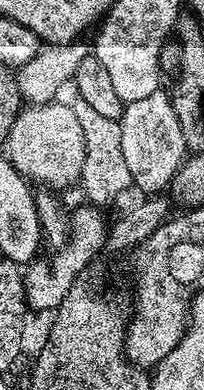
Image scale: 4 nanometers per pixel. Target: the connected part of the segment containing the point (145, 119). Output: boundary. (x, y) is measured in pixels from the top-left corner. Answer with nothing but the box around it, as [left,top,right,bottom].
[119,91,188,195]

